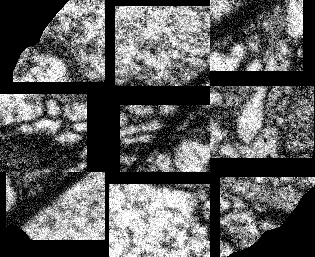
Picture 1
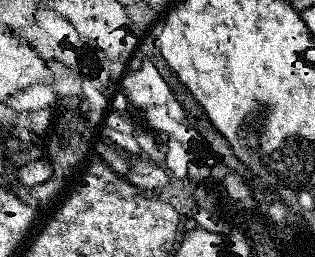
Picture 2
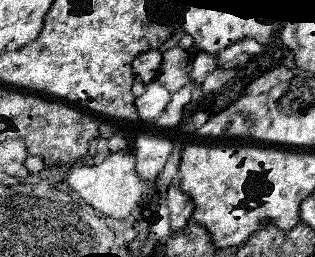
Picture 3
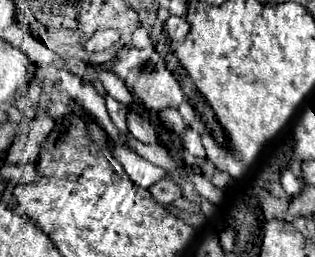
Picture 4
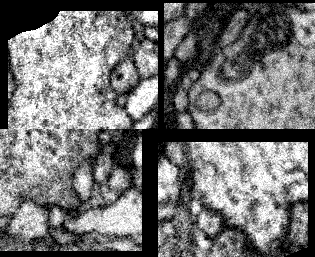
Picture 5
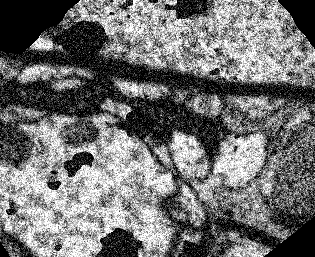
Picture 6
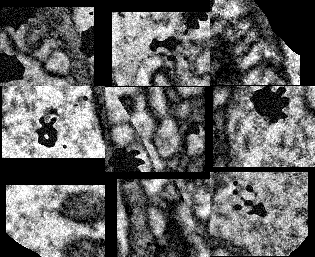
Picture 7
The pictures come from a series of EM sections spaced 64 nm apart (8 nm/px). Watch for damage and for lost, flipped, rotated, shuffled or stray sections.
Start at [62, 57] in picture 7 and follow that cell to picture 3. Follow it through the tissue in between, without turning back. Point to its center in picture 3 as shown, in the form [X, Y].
[181, 210]

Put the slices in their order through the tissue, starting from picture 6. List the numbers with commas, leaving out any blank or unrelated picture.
6, 3, 5, 1, 4, 2, 7

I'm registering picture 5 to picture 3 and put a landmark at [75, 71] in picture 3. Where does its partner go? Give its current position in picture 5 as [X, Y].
[59, 108]

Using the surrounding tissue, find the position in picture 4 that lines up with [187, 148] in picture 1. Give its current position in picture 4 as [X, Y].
[151, 97]

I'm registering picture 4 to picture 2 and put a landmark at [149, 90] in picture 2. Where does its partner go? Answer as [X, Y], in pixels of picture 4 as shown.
[162, 93]

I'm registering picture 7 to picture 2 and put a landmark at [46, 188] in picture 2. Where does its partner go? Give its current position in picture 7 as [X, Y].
[265, 66]

